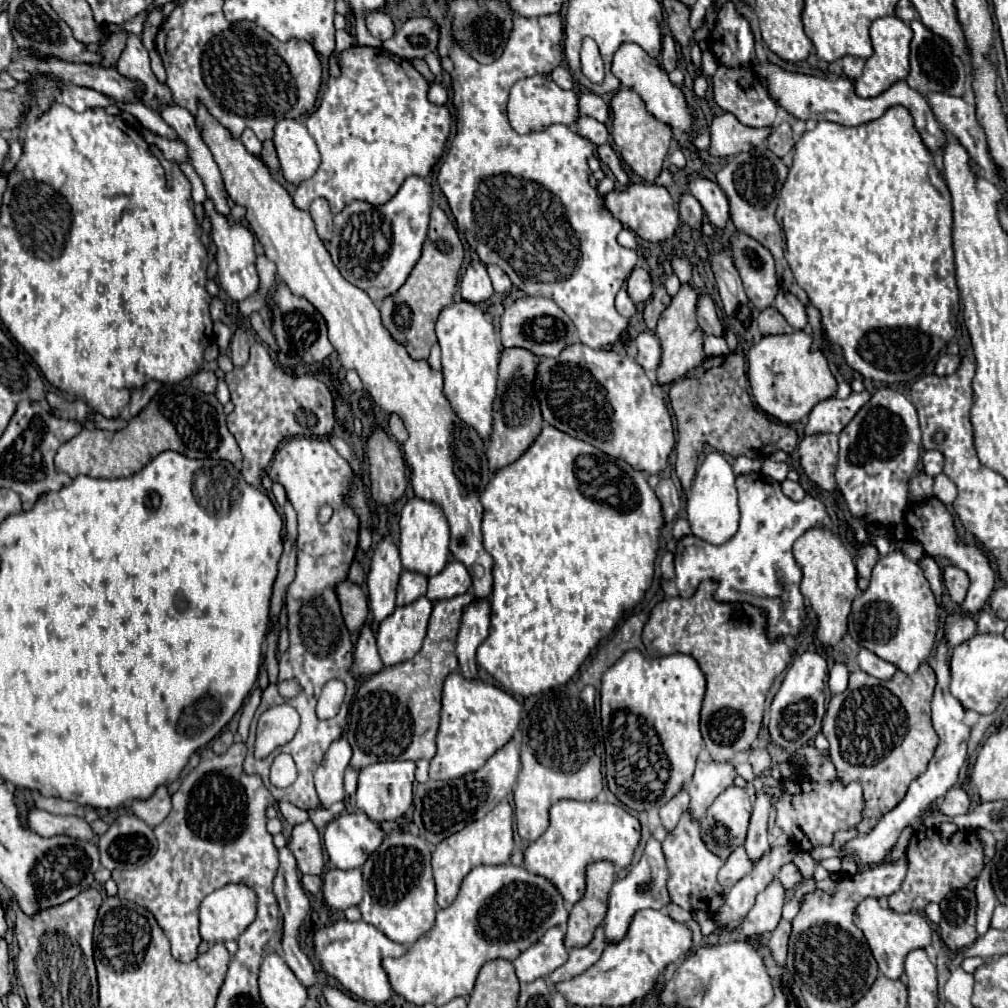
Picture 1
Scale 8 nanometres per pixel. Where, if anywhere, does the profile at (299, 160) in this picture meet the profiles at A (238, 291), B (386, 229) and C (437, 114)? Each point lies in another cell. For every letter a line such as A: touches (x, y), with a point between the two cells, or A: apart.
A: apart
B: apart
C: touches (318, 150)

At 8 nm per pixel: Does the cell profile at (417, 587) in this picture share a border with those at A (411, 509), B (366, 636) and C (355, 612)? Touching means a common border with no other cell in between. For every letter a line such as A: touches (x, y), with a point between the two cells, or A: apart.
A: touches (417, 571)
B: apart
C: apart

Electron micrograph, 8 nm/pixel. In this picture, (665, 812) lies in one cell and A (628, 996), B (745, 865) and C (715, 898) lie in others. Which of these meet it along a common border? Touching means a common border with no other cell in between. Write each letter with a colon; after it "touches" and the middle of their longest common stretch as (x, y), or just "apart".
A: apart
B: apart
C: touches (678, 821)

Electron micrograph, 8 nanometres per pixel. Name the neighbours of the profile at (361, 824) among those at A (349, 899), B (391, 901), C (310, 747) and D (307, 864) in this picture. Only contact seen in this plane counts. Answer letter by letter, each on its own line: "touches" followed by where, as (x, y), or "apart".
A: touches (345, 869)
B: touches (373, 852)
C: apart
D: touches (323, 848)

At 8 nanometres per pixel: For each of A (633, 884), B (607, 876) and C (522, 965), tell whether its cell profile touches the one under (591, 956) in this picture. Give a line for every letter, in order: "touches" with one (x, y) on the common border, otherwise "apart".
A: touches (604, 932)
B: touches (589, 942)
C: touches (559, 966)

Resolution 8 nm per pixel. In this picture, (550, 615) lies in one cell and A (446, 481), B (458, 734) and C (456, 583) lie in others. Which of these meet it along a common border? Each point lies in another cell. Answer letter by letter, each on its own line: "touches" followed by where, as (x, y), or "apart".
A: touches (482, 535)
B: touches (508, 691)
C: apart

